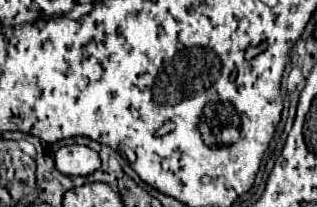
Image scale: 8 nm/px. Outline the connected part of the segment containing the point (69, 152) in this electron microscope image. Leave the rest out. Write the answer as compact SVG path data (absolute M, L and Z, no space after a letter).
M63 146L55 152L55 166L65 176L89 176L99 170L99 154L87 146Z

